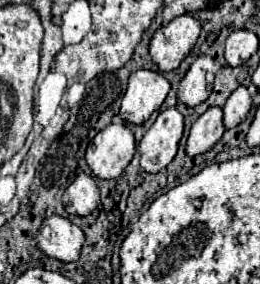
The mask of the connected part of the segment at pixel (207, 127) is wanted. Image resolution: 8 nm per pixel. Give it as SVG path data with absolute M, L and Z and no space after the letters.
M210 107L206 113L202 113L188 135L186 141L186 155L196 157L200 153L210 151L222 137L224 133L224 123L222 123L222 109L220 107Z

